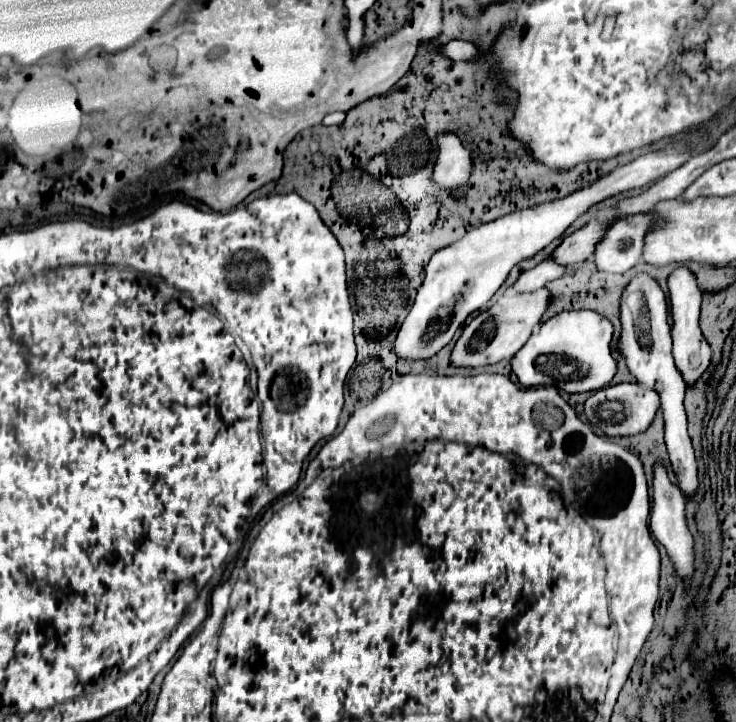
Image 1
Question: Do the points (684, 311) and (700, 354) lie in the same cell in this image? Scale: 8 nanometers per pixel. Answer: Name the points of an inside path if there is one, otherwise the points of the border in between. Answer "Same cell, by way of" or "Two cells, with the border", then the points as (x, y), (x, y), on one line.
Same cell, by way of (687, 341), (699, 354)

